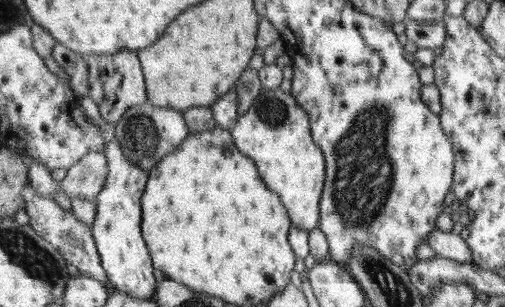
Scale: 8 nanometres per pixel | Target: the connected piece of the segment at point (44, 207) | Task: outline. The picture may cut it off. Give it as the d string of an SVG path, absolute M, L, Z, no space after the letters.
M28 181L24 189L24 200L26 200L26 213L29 215L29 223L48 243L51 243L58 251L62 252L64 259L74 265L81 274L100 280L110 288L112 281L108 279L108 273L102 265L102 258L98 251L97 243L92 227L82 223L71 209L63 210L60 205L49 196L42 197Z

